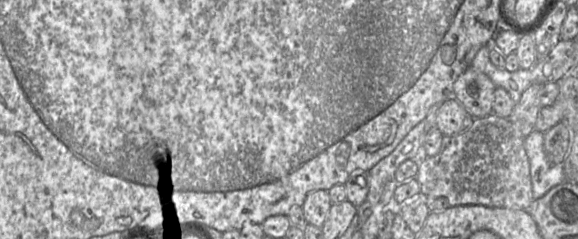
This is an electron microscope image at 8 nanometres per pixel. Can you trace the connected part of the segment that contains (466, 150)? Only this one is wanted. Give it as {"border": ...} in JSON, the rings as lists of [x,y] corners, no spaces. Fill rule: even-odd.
{"border":[[[494,114],[474,118],[472,125],[464,132],[452,136],[443,135],[440,152],[425,158],[419,163],[416,180],[421,189],[422,198],[445,198],[450,207],[459,205],[482,205],[527,210],[534,201],[532,180],[525,153],[523,138],[519,137],[508,118]]]}

